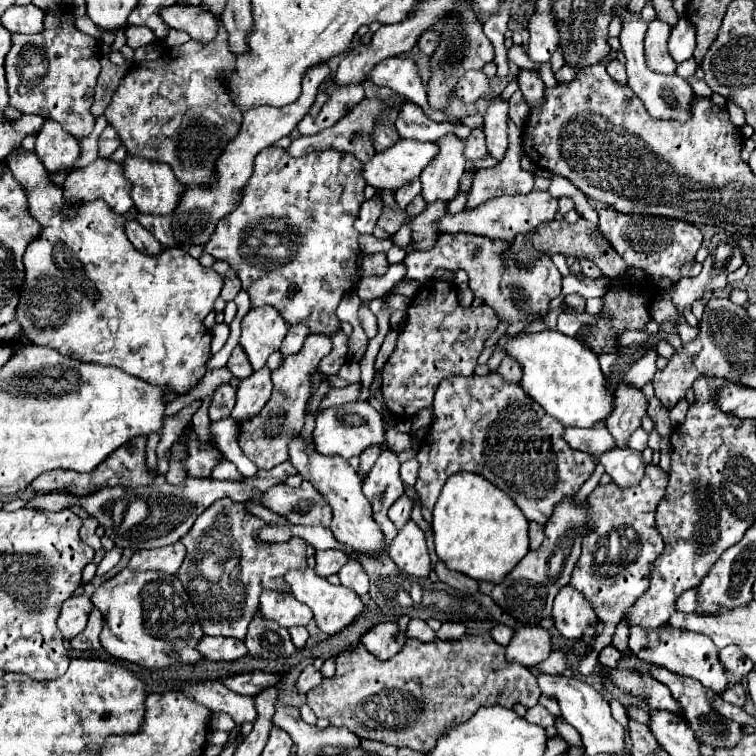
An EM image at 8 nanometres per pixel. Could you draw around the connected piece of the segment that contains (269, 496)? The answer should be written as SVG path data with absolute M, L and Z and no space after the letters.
M303 480L297 490L285 484L273 486L265 492L263 504L273 512L283 514L291 524L325 528L331 524L333 512L329 510L329 502L325 502L325 496L309 480Z

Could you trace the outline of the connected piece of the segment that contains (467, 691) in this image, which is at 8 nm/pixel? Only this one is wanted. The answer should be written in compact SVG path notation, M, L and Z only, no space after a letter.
M465 634L459 640L437 638L431 642L407 638L401 652L385 662L369 654L369 650L359 644L351 652L341 652L335 664L337 672L333 680L323 680L317 688L307 692L307 704L315 712L315 716L327 718L331 726L345 726L359 738L377 740L391 746L407 746L423 754L433 750L437 738L441 738L447 728L467 722L481 706L513 708L513 704L523 704L525 708L531 708L541 696L533 672L527 666L507 662L505 646L497 646L491 636Z

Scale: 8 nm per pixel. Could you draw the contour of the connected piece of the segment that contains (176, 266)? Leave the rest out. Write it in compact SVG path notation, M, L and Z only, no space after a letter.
M11 152L7 156L7 166L11 168L13 176L17 178L17 182L21 182L23 190L27 192L27 200L29 200L29 214L33 218L37 218L37 222L41 224L41 234L29 244L29 248L23 254L23 264L25 264L25 286L21 290L21 298L15 310L15 320L21 324L23 334L27 336L27 340L31 344L37 346L49 346L55 348L61 356L69 356L69 358L79 358L81 362L95 362L95 364L107 364L107 366L117 366L121 370L125 370L131 376L137 376L149 384L167 384L169 390L177 390L179 394L185 394L191 386L195 386L199 382L199 378L203 378L205 374L205 362L211 356L209 352L209 344L211 344L211 332L205 330L205 316L213 310L213 302L221 292L223 286L223 278L221 274L217 274L213 268L205 268L199 264L197 258L189 256L183 248L165 248L161 254L157 254L157 258L149 258L145 254L139 254L139 250L129 242L125 230L123 230L123 216L113 214L113 210L109 210L109 206L105 206L105 202L87 202L87 204L63 204L59 208L59 202L65 202L63 198L63 186L57 186L51 182L51 174L43 168L43 162L33 154L33 152Z

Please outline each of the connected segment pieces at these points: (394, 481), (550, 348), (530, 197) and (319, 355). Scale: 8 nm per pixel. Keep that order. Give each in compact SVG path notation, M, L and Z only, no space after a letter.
M386 440L381 448L379 460L369 470L369 474L365 474L361 484L363 484L363 494L367 496L367 500L373 506L373 518L381 526L381 530L385 534L385 542L389 544L395 538L397 528L387 518L387 510L393 506L393 502L397 498L403 496L403 482L399 476L397 454L387 448Z
M543 330L537 334L517 334L517 336L503 334L497 342L497 348L503 350L507 356L513 356L515 362L521 366L521 370L523 370L521 388L525 390L525 394L529 394L537 404L541 404L545 408L545 412L549 416L557 418L563 426L591 428L593 424L597 424L609 416L611 406L613 406L613 396L605 390L605 378L599 368L597 356L579 338L565 336L557 330Z
M529 192L525 196L501 196L493 198L489 202L483 202L477 208L465 208L459 214L447 212L435 222L437 232L449 232L449 234L477 234L477 236L487 236L487 238L503 238L503 240L513 240L517 234L531 234L539 224L551 222L557 212L557 198L549 196L549 192Z
M309 334L303 348L297 354L285 356L277 370L271 372L273 394L259 414L239 424L239 446L243 454L257 464L259 470L271 470L289 458L289 444L299 436L305 420L305 404L313 390L313 370L319 370L319 362L329 354L331 338L325 334Z

